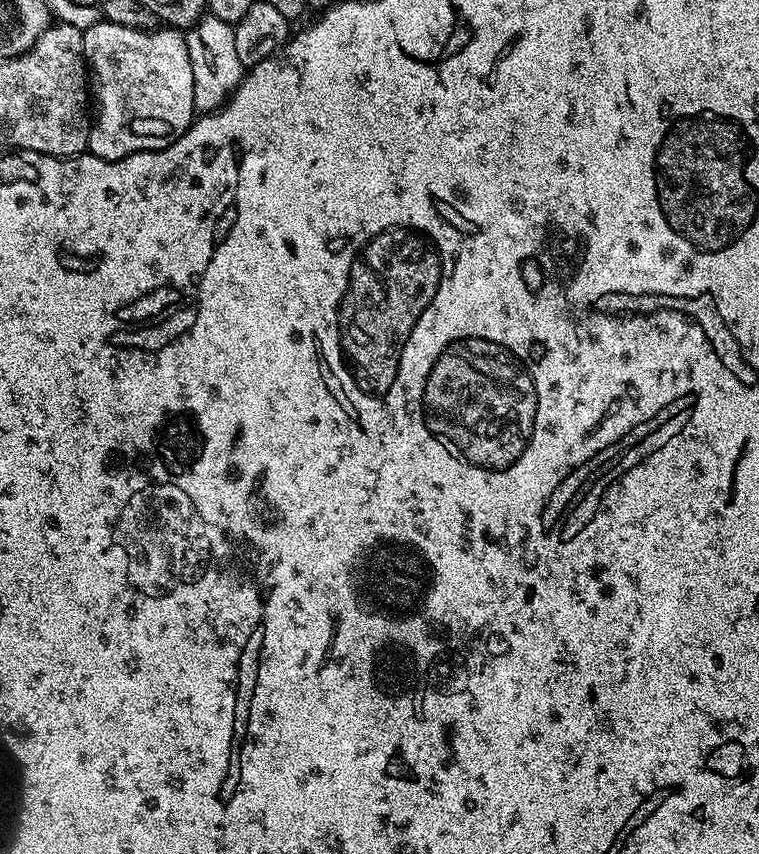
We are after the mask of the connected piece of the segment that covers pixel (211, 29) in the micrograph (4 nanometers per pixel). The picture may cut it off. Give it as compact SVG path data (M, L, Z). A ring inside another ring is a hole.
M211 14L205 15L197 24L187 29L186 39L190 70L194 70L194 106L197 113L207 114L221 108L244 78L246 69L242 62L238 62L238 50L234 50L235 33L233 25L222 22Z

